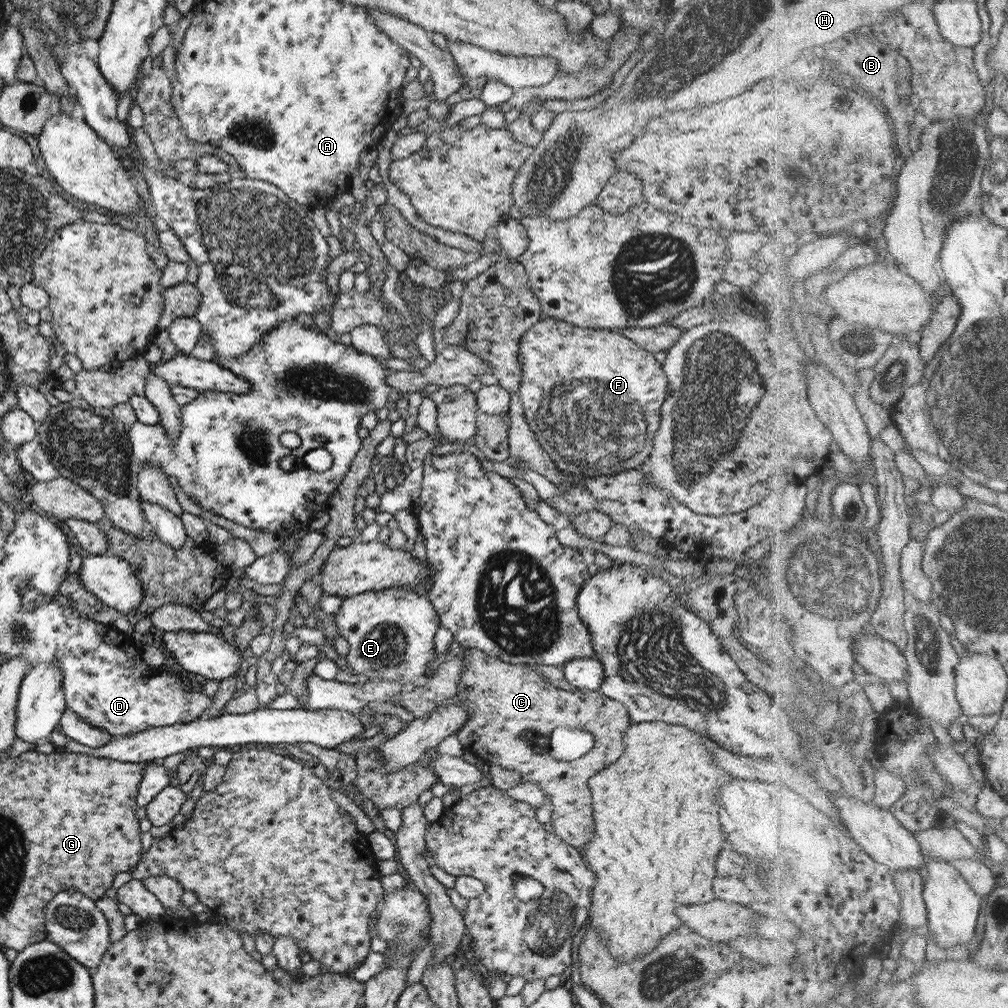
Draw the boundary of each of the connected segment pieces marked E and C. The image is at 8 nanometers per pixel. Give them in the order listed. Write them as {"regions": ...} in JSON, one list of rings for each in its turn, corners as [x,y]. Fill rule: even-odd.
{"regions":[[[[385,588],[377,592],[363,592],[345,597],[336,611],[339,612],[335,617],[336,634],[343,636],[348,644],[349,651],[345,659],[353,674],[365,676],[369,682],[398,682],[405,691],[425,682],[425,669],[436,655],[433,650],[433,637],[440,626],[439,616],[433,611],[426,596],[411,592],[409,588]]],[[[464,649],[461,657],[462,660],[465,661],[465,668],[463,668],[463,674],[461,674],[461,678],[456,684],[455,699],[458,700],[458,703],[462,704],[466,710],[468,710],[468,719],[457,730],[457,738],[463,750],[473,753],[479,760],[483,760],[483,762],[486,762],[488,765],[499,765],[503,768],[507,768],[507,770],[516,770],[521,776],[521,783],[535,783],[537,786],[540,786],[544,794],[547,794],[548,802],[551,802],[552,809],[549,823],[552,825],[553,832],[557,836],[560,836],[567,844],[570,844],[573,848],[576,848],[579,852],[581,852],[585,841],[588,841],[592,837],[593,828],[593,818],[591,818],[587,808],[585,782],[592,774],[595,774],[598,770],[605,768],[608,764],[615,762],[624,751],[622,736],[624,735],[623,732],[630,724],[625,707],[621,703],[603,696],[603,694],[601,694],[598,690],[565,691],[547,682],[543,683],[533,676],[534,673],[528,666],[507,664],[502,662],[502,660],[499,660],[497,657],[486,655],[482,651],[477,651],[476,649]],[[569,729],[585,730],[594,736],[593,746],[591,749],[574,760],[569,760],[569,752],[567,752],[567,748],[569,748],[569,746],[567,746],[567,742],[563,744],[563,740],[567,740],[567,738],[561,738],[561,732],[569,732]],[[527,730],[530,730],[534,734],[534,737],[530,742],[525,741],[525,739],[521,737],[521,734],[523,734],[523,732],[527,732]]]]}

